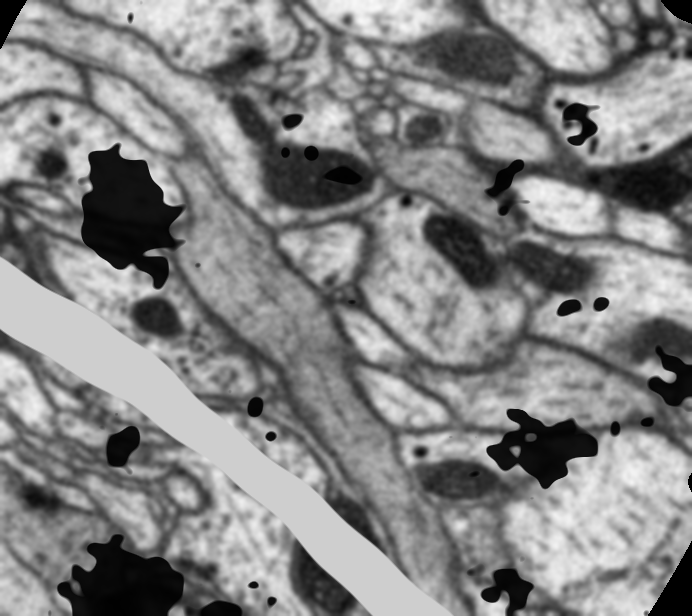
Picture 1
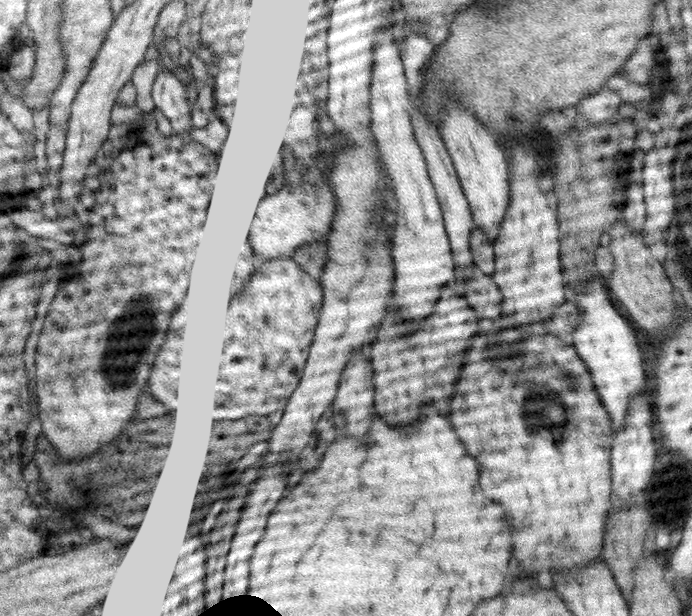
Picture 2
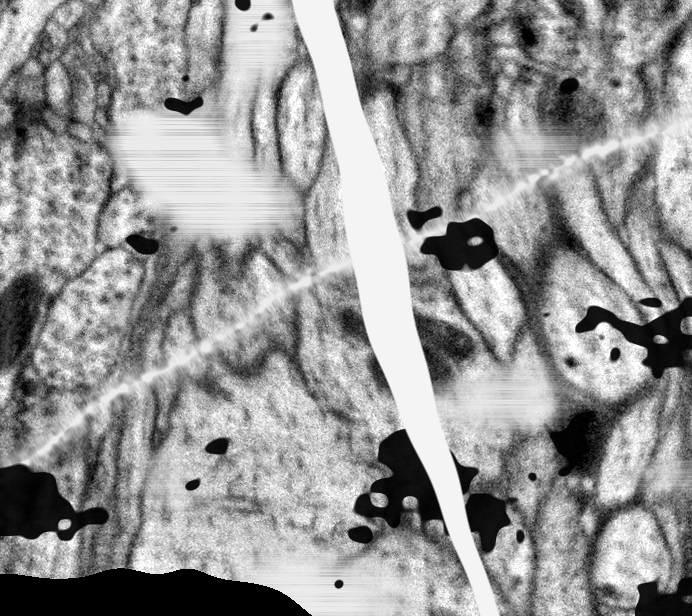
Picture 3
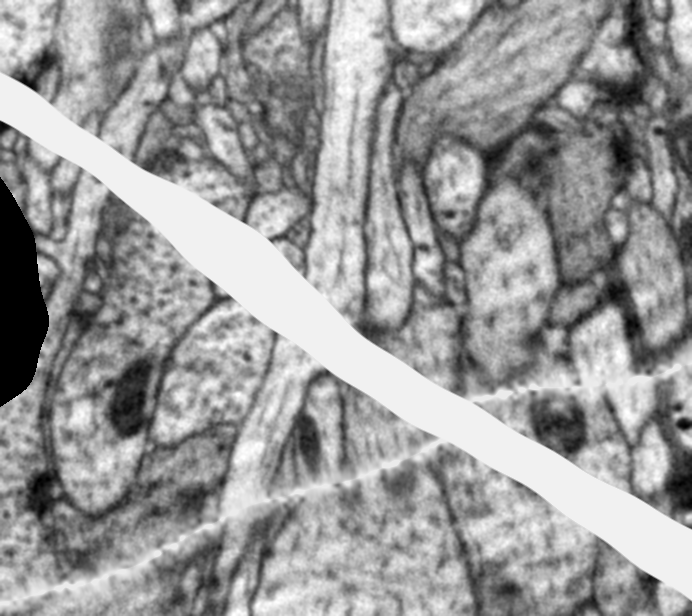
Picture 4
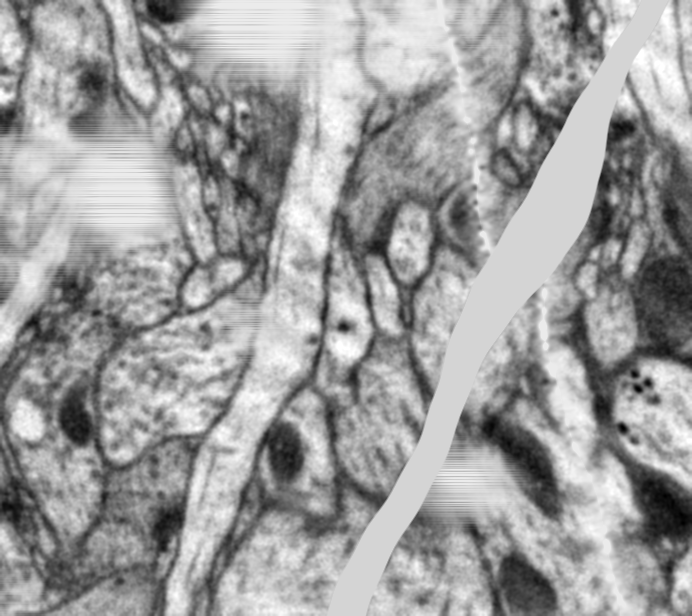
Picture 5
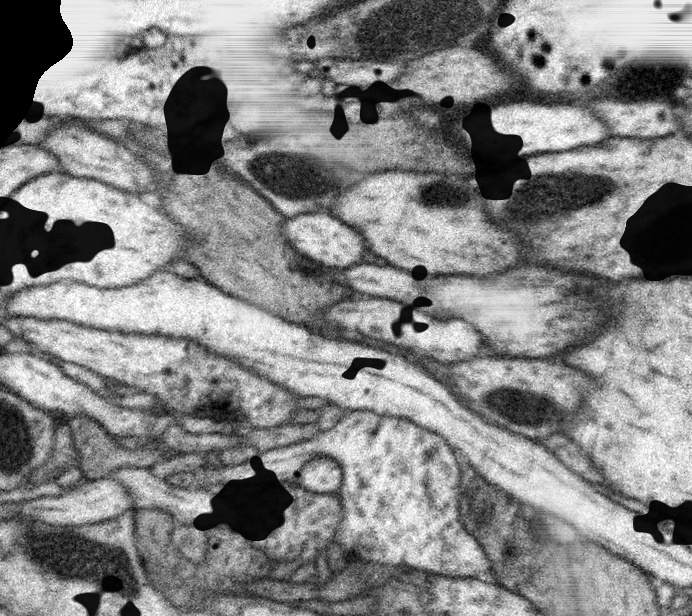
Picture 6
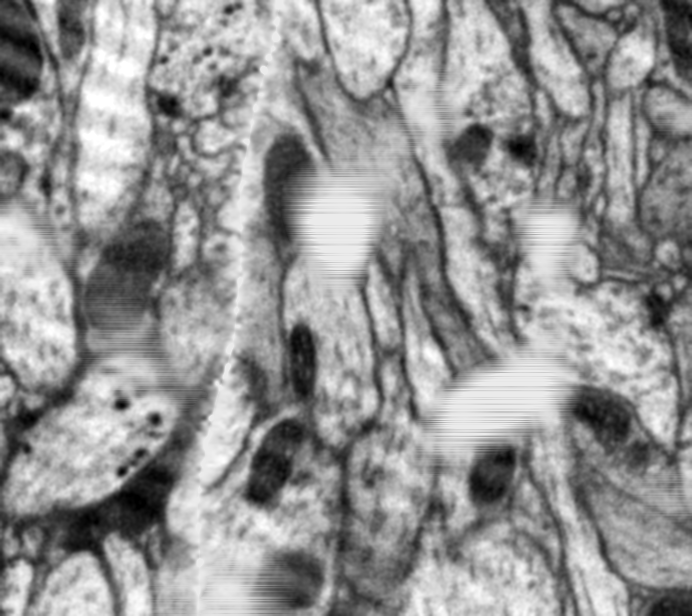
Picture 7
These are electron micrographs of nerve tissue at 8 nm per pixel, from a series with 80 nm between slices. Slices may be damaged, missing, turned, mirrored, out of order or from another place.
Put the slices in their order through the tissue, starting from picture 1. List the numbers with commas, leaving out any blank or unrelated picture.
1, 7, 6, 5, 4, 2, 3

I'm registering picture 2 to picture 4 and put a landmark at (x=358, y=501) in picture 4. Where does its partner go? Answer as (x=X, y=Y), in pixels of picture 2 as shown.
(x=378, y=469)

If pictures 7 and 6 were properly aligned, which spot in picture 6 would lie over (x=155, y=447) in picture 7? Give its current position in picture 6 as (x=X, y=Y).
(x=600, y=75)

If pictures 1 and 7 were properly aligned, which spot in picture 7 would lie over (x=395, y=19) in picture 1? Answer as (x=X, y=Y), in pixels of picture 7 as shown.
(x=120, y=199)

